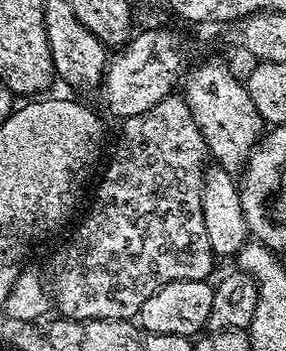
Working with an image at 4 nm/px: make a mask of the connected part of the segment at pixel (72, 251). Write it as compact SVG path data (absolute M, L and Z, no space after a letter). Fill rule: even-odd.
M170 96L159 100L155 108L143 112L139 116L131 116L120 123L121 135L117 138L117 147L113 150L113 155L104 163L100 171L101 183L97 186L97 195L93 198L93 203L89 206L89 211L85 214L85 219L77 226L77 231L69 238L69 243L61 250L61 255L57 258L57 267L53 270L53 282L51 278L51 298L59 309L60 317L74 318L80 322L90 322L91 320L133 320L140 315L143 304L147 304L147 299L155 296L159 288L163 288L172 282L179 280L199 280L206 281L213 270L215 255L211 248L211 240L207 236L207 228L203 218L203 208L201 207L201 179L207 169L207 147L203 132L195 124L191 116L191 108L185 103L184 97Z

